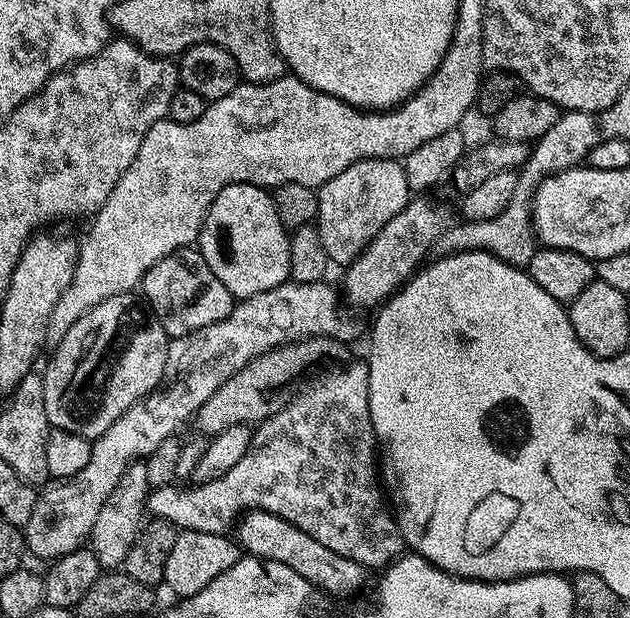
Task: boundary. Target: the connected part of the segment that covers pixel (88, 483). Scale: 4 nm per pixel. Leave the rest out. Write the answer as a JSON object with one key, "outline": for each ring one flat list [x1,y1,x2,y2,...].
{"outline":[[291,280,289,283,276,287,272,291,264,291,260,295,252,295,239,300,234,310,220,323,212,323,195,333,189,333,187,337,176,337,169,342,166,350,166,360,172,363,168,372,162,379,161,385,147,395,144,400,140,399,104,435,93,438,90,447,90,458,84,471,80,471,74,477,54,479,41,486,36,507,32,507,32,515,24,527,25,548,43,557,46,563,53,562,59,557,68,555,72,551,83,548,87,544,92,523,96,523,96,515,100,515,100,507,116,491,120,479,124,475,126,466,141,462,148,458,165,440,173,438,178,428,186,420,193,418,198,408,208,403,210,396,220,388,225,381,236,371,249,365,250,360,259,357,261,353,267,353,277,345,287,345,290,341,301,341,307,337,332,337,339,343,350,341,362,333,362,325,349,313,351,310,344,304,339,290,326,285,325,280,313,281,312,283,300,283]]}

